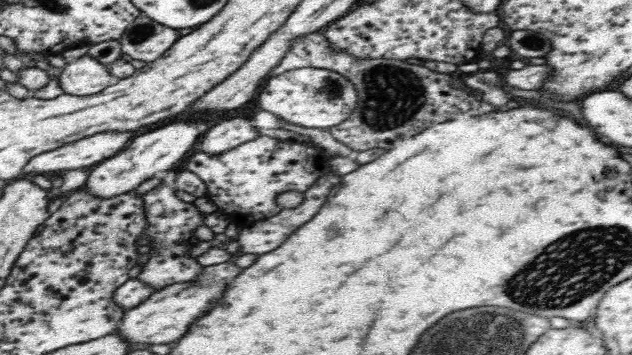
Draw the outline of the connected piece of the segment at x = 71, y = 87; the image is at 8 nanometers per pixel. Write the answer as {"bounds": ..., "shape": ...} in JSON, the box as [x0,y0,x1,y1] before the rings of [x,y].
{"bounds":[58,56,117,97],"shape":[[[83,56],[67,62],[58,82],[65,94],[83,97],[99,93],[117,81],[99,61]]]}

